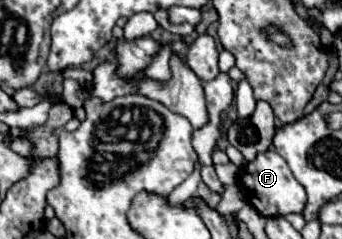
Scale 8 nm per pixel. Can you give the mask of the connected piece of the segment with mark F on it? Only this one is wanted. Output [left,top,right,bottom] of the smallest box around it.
[239,148,307,216]

